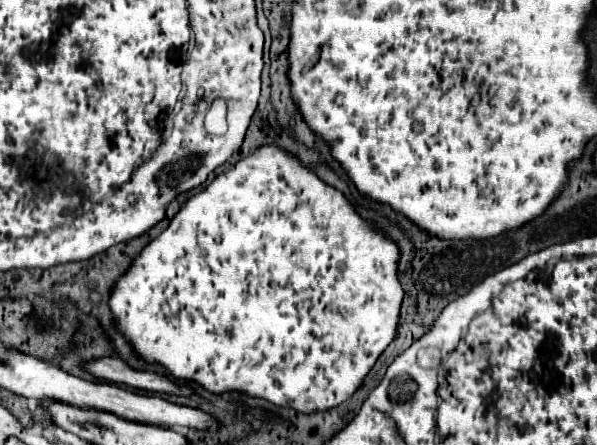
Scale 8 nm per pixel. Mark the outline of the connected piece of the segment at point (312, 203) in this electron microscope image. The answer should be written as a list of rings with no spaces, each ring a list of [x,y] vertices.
[[[266,145],[256,149],[256,153],[242,159],[226,173],[216,175],[216,179],[204,191],[186,201],[186,205],[170,221],[168,229],[148,247],[144,247],[144,251],[134,259],[128,273],[112,289],[108,305],[116,317],[120,333],[130,339],[136,353],[142,355],[148,363],[164,365],[176,379],[196,381],[212,393],[242,391],[252,397],[268,399],[274,405],[292,407],[300,413],[314,413],[338,407],[348,401],[350,395],[362,385],[376,359],[394,339],[398,329],[400,303],[404,297],[396,275],[396,261],[398,247],[382,233],[376,233],[370,223],[362,221],[338,189],[320,181],[294,155],[284,153],[276,145]]]

